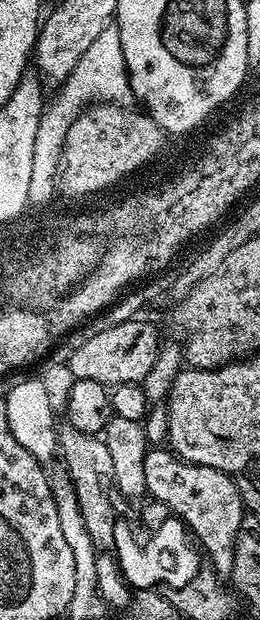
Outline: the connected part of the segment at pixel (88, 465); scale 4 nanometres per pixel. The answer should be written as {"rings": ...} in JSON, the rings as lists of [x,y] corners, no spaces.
{"rings":[[[69,425],[61,426],[58,431],[58,455],[64,458],[63,470],[76,490],[78,505],[82,509],[82,521],[86,521],[86,533],[90,533],[97,549],[112,549],[115,545],[114,527],[118,520],[116,507],[112,504],[114,463],[103,438],[87,435],[85,431]]]}

